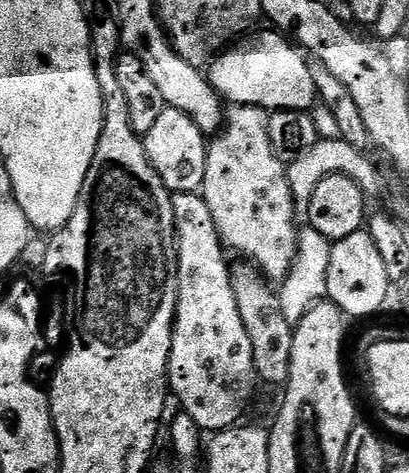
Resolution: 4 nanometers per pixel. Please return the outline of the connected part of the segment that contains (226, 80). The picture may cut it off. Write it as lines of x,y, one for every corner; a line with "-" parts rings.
273,30
261,31
223,50
214,62
209,64
210,83
230,105
264,107
270,113
309,112
318,99
318,85
314,82
314,74
310,72
307,56
287,36

